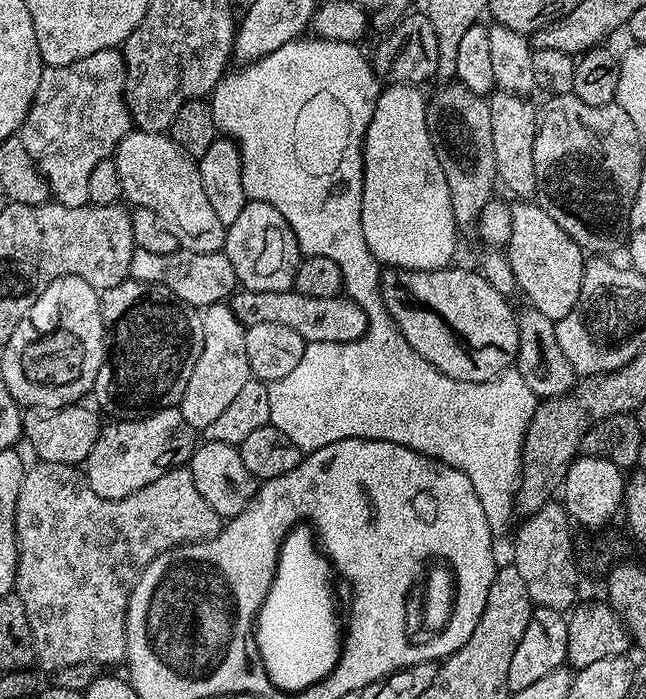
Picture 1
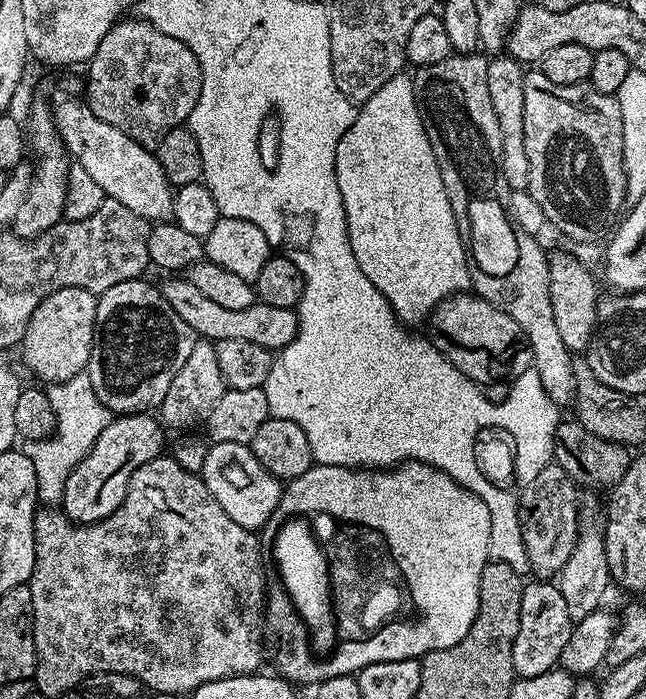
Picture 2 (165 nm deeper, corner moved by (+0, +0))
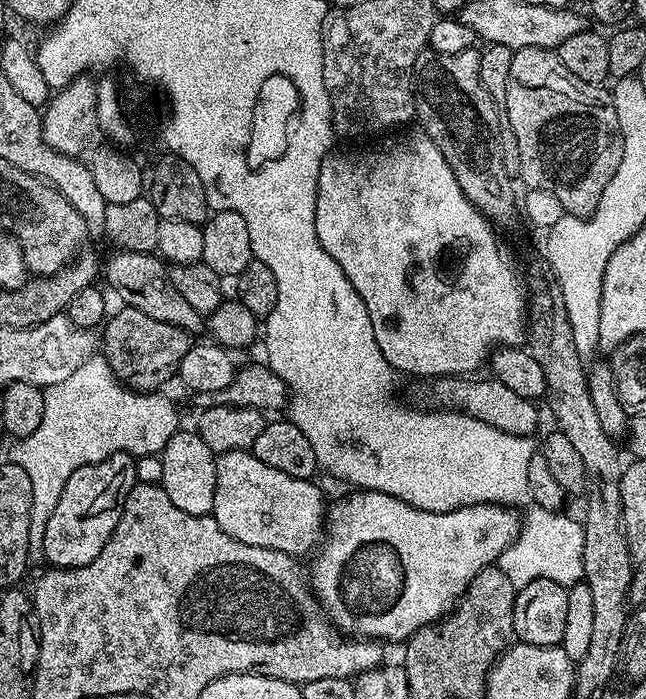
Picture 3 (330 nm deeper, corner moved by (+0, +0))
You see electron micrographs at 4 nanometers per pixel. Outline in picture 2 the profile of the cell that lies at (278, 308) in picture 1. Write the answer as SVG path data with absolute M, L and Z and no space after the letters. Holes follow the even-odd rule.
M168 278L162 284L162 295L167 304L174 306L174 314L178 314L178 318L182 318L182 322L186 322L186 326L190 326L197 337L205 340L215 342L235 338L241 342L254 342L269 350L279 350L285 348L296 336L298 316L290 308L257 302L246 306L246 310L226 310L218 306L214 298L206 298L206 294L202 294L202 290L198 290L194 282L186 278Z

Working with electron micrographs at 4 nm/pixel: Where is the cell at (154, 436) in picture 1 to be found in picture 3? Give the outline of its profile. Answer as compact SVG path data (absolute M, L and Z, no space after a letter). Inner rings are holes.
M129 452L110 454L110 458L102 462L74 470L62 489L58 506L54 506L54 514L50 514L50 522L46 522L45 561L53 568L77 568L94 562L94 558L102 554L102 546L106 546L114 534L124 499L137 482L138 464Z

